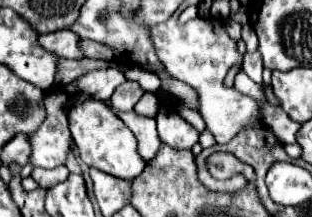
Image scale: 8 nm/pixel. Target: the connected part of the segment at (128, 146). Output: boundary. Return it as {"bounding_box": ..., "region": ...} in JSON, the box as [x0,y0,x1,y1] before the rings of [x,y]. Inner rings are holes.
{"bounding_box":[69,101,145,179],"region":[[[89,101],[75,107],[75,111],[71,111],[69,115],[69,129],[79,149],[81,161],[85,161],[89,167],[101,169],[121,179],[135,179],[137,175],[141,175],[145,161],[137,153],[135,135],[131,135],[127,125],[117,117],[117,113],[113,113],[113,109],[107,103]]]}

